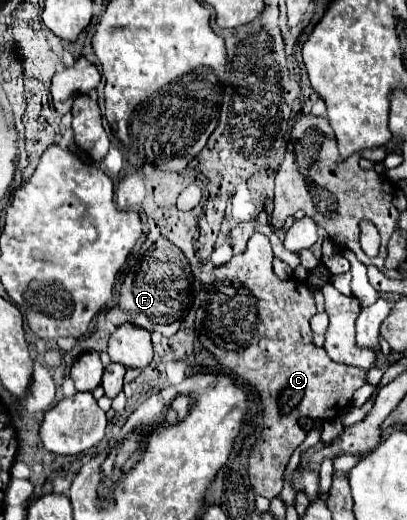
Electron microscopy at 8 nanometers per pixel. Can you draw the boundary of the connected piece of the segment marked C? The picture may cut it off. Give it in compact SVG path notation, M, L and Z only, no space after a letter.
M258 232L252 234L250 240L248 240L246 250L244 250L242 254L232 256L230 262L226 262L226 264L220 266L220 268L214 268L214 270L210 272L210 276L208 276L208 280L206 280L206 284L204 284L204 294L206 294L206 296L204 296L204 302L200 304L200 308L198 308L198 312L196 312L196 322L194 322L196 338L198 338L200 344L216 358L216 362L218 362L224 370L236 372L236 376L242 376L242 378L244 378L248 384L252 384L252 386L258 390L258 394L260 394L260 400L262 400L262 406L264 406L264 426L262 426L262 430L260 430L260 436L258 436L256 444L254 444L252 450L250 450L250 458L248 458L248 476L250 476L250 482L252 482L254 492L260 494L260 496L266 496L268 500L280 494L284 470L286 470L286 466L288 466L288 462L290 462L290 456L292 456L292 452L294 452L294 450L304 442L304 438L306 438L306 432L304 432L302 426L298 424L300 418L324 418L324 420L332 420L332 418L336 418L344 408L350 406L354 392L356 392L360 386L368 384L368 380L366 380L368 370L358 370L356 366L338 364L338 362L334 362L334 360L324 352L324 348L316 348L316 346L314 346L314 342L312 342L312 330L310 330L310 318L316 314L314 296L312 296L312 294L300 294L298 282L296 282L296 280L280 280L280 278L272 272L272 258L274 258L274 254L272 254L270 240L268 240L264 234L258 234Z

